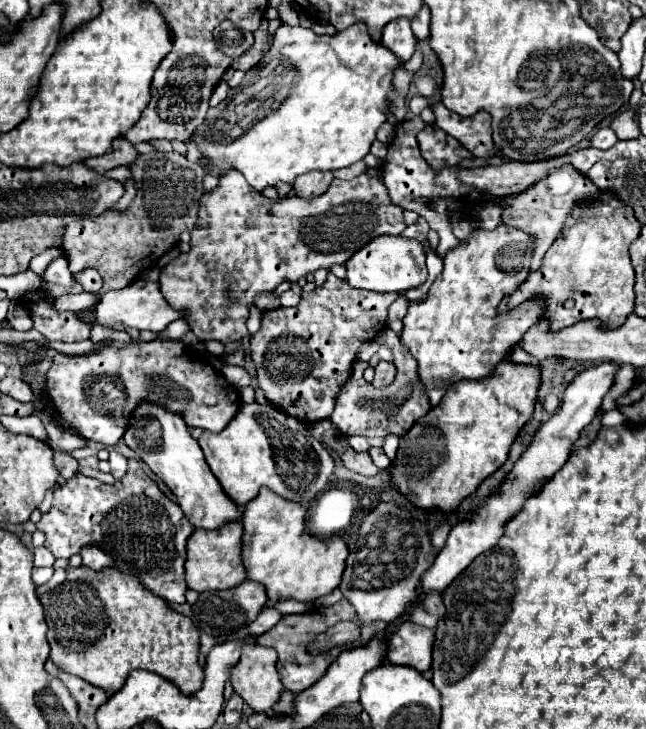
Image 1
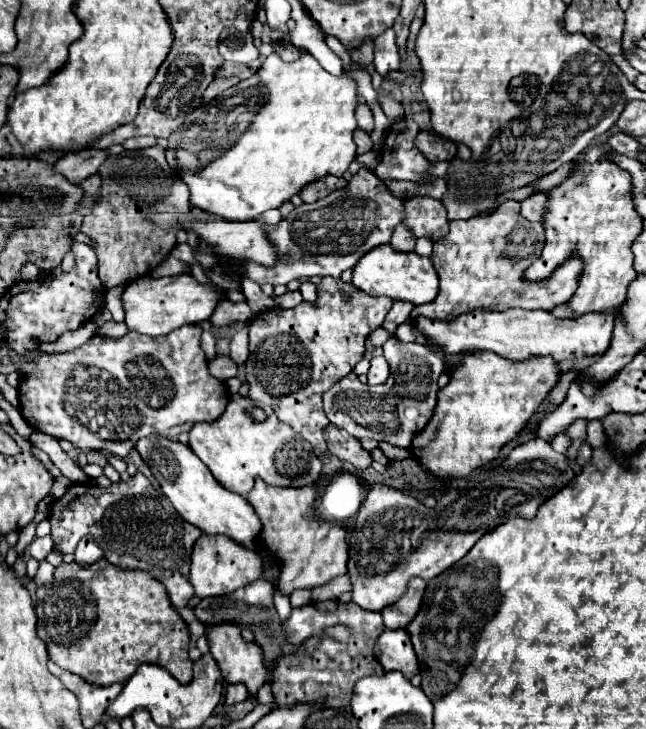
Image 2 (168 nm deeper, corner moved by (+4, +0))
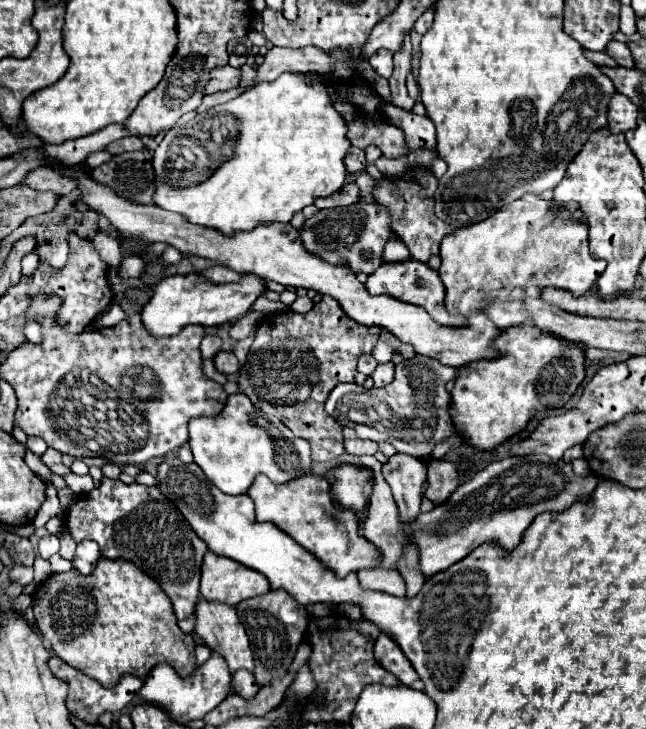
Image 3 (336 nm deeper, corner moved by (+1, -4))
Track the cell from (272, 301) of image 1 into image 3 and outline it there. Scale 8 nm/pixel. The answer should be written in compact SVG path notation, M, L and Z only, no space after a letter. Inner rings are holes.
M213 266L210 270L203 271L202 275L214 283L231 283L241 280L241 274L225 266Z

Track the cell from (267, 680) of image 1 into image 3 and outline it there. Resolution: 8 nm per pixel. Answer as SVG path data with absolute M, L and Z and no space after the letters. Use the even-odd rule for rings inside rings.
M199 600L197 602L197 608L195 608L195 614L197 614L197 624L195 624L195 632L205 640L205 644L221 654L229 666L229 672L235 674L237 670L249 670L253 672L253 652L251 652L251 644L249 644L249 638L247 638L247 632L243 628L243 624L239 622L237 618L237 612L233 606L227 606L227 604L211 604L207 600Z

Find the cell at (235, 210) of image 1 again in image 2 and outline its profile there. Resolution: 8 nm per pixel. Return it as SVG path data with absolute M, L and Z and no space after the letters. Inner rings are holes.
M360 168L358 176L360 186L358 182L352 182L314 204L302 204L294 208L288 220L282 220L276 228L270 228L268 236L276 244L282 260L278 260L274 268L264 268L260 264L248 262L244 276L252 278L258 284L272 286L310 276L340 278L340 274L348 268L354 268L366 252L376 246L388 244L394 228L404 220L402 200L396 198L370 168Z

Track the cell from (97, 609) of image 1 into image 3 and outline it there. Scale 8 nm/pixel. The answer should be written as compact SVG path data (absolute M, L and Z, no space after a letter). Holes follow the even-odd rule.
M101 558L93 574L89 576L83 576L75 568L65 574L51 574L45 582L37 586L33 594L33 612L37 628L51 646L53 654L83 672L85 676L95 678L105 688L115 686L123 674L145 678L147 672L159 662L171 664L175 672L185 678L191 676L197 666L193 654L195 642L191 634L185 634L177 626L177 616L173 612L171 600L159 588L159 584L151 580L145 572L141 572L133 562Z

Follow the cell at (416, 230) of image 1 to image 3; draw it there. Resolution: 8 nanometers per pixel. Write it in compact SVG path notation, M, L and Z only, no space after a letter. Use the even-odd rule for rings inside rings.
M391 236L391 240L387 242L387 248L383 250L383 260L385 262L401 262L401 260L407 260L411 258L409 254L409 248L405 246L405 242L399 238L399 236Z

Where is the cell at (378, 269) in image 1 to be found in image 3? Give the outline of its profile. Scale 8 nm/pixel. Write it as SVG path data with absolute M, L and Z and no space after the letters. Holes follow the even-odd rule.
M409 258L405 262L383 262L373 274L367 276L367 282L365 282L365 288L369 294L373 296L379 296L379 294L389 294L397 300L403 300L403 302L411 302L415 306L421 306L425 308L433 320L437 320L439 324L449 324L449 326L457 326L457 324L467 324L463 318L451 318L445 310L445 288L443 288L443 282L439 278L439 274L435 270L431 270L427 264L415 260L415 258Z

